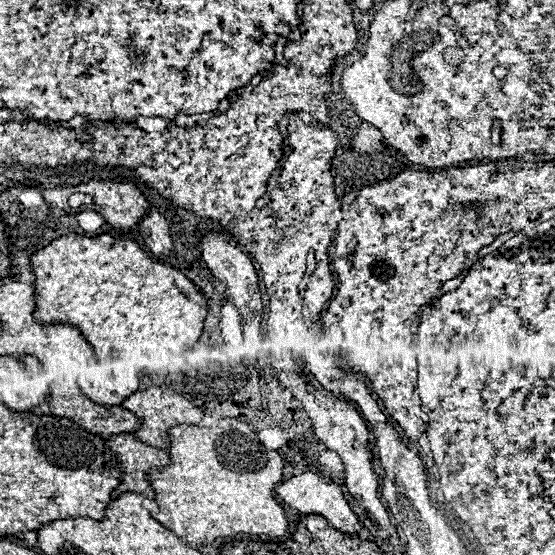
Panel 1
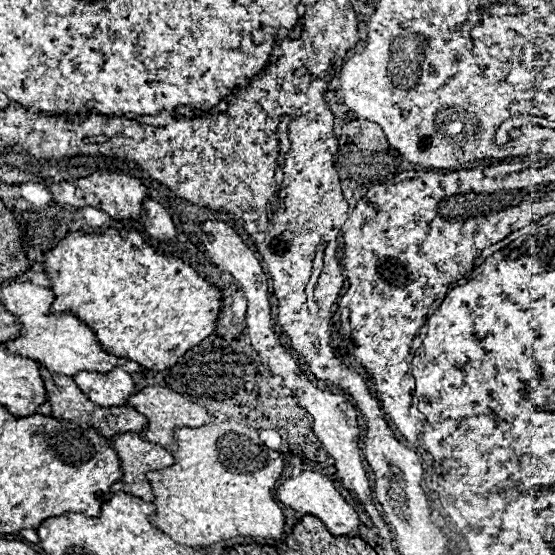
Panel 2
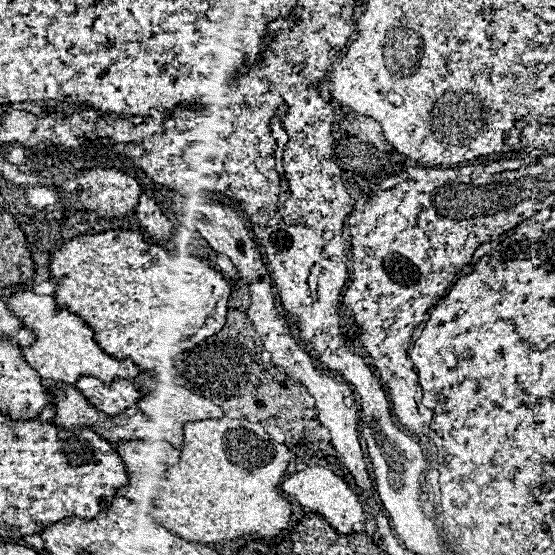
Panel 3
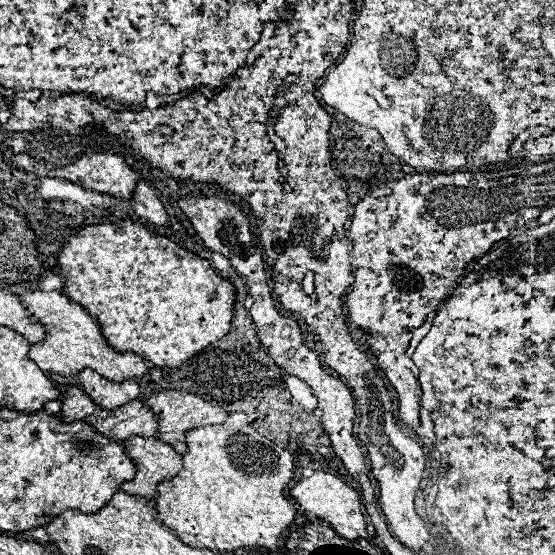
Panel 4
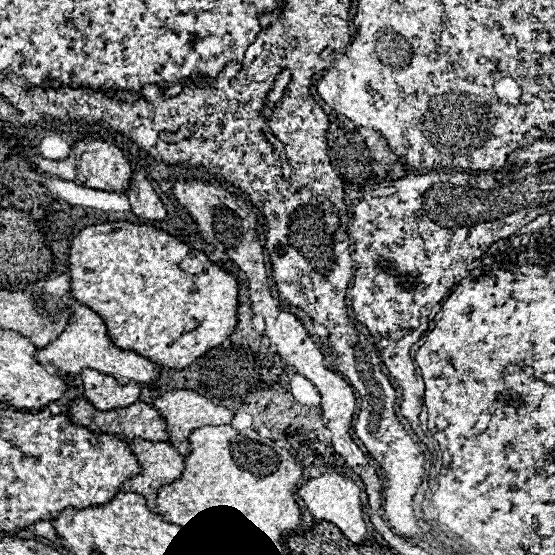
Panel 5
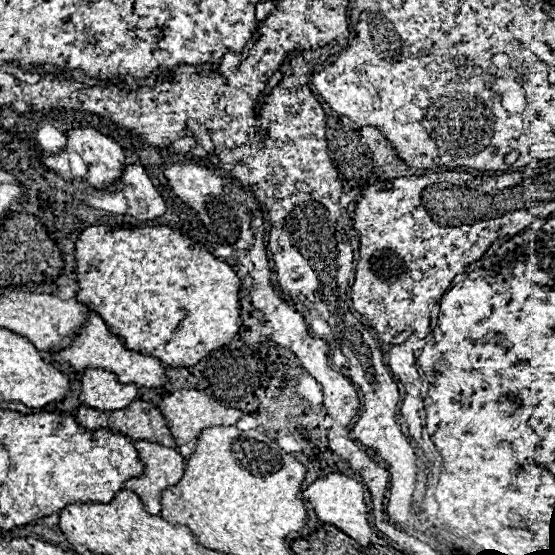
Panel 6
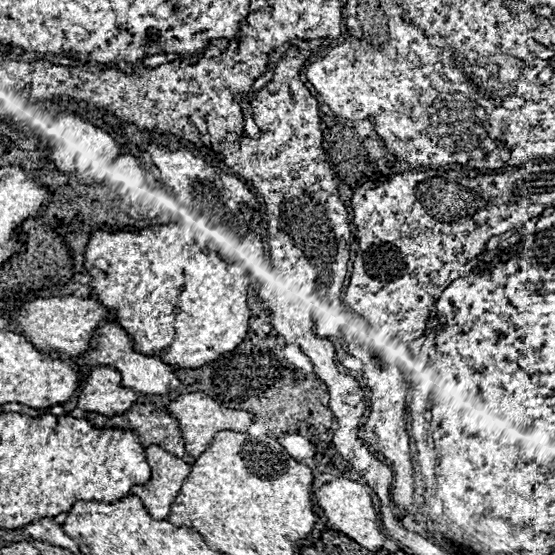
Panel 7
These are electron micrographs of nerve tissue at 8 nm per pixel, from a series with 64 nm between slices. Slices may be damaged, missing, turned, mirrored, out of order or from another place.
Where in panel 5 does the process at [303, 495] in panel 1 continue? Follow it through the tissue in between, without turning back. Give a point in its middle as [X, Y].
[330, 498]

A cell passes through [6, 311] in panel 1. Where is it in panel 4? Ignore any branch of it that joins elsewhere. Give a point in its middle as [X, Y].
[73, 344]

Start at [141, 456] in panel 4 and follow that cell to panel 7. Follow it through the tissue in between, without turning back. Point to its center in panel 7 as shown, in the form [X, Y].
[169, 472]

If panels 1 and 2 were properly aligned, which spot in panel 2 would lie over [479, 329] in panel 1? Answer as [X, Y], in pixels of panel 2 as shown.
[485, 328]

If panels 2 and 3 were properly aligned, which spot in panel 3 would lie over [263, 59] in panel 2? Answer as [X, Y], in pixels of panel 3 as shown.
[264, 54]

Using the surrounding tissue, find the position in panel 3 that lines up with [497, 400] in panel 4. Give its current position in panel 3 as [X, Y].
[498, 395]

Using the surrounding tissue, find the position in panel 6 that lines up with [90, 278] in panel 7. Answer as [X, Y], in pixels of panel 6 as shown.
[85, 275]

